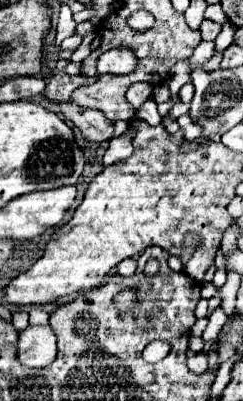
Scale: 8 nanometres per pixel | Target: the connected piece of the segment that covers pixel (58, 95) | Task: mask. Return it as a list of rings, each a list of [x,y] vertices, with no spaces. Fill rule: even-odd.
[[[58,71],[52,81],[46,85],[46,97],[52,101],[70,101],[70,93],[80,87],[80,85],[88,85],[94,79],[84,79],[80,77],[68,77],[64,71]]]

